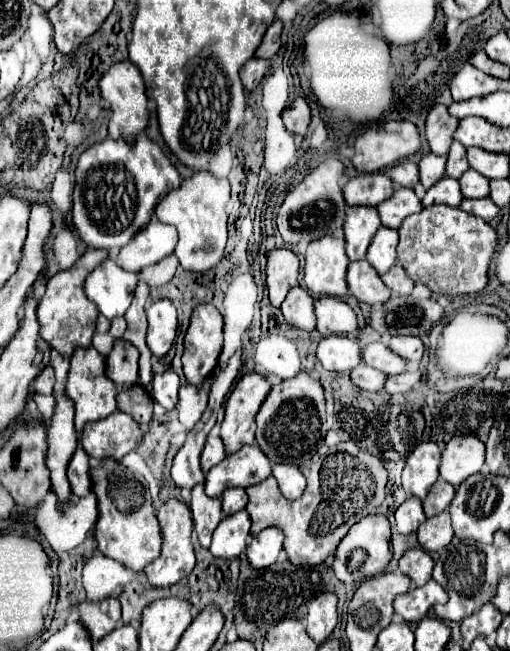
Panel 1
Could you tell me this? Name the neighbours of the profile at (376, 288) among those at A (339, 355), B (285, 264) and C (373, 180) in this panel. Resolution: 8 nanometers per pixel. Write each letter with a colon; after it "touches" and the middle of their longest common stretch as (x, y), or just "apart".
A: apart
B: apart
C: apart

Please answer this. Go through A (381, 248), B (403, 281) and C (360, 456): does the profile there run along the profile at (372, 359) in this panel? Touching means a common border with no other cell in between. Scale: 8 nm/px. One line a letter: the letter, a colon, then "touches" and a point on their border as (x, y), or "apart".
A: apart
B: apart
C: apart

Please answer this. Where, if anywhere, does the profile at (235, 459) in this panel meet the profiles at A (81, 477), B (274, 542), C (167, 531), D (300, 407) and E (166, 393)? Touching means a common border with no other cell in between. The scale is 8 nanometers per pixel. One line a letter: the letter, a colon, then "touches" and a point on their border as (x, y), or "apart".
A: apart
B: apart
C: apart
D: touches (264, 453)
E: apart

